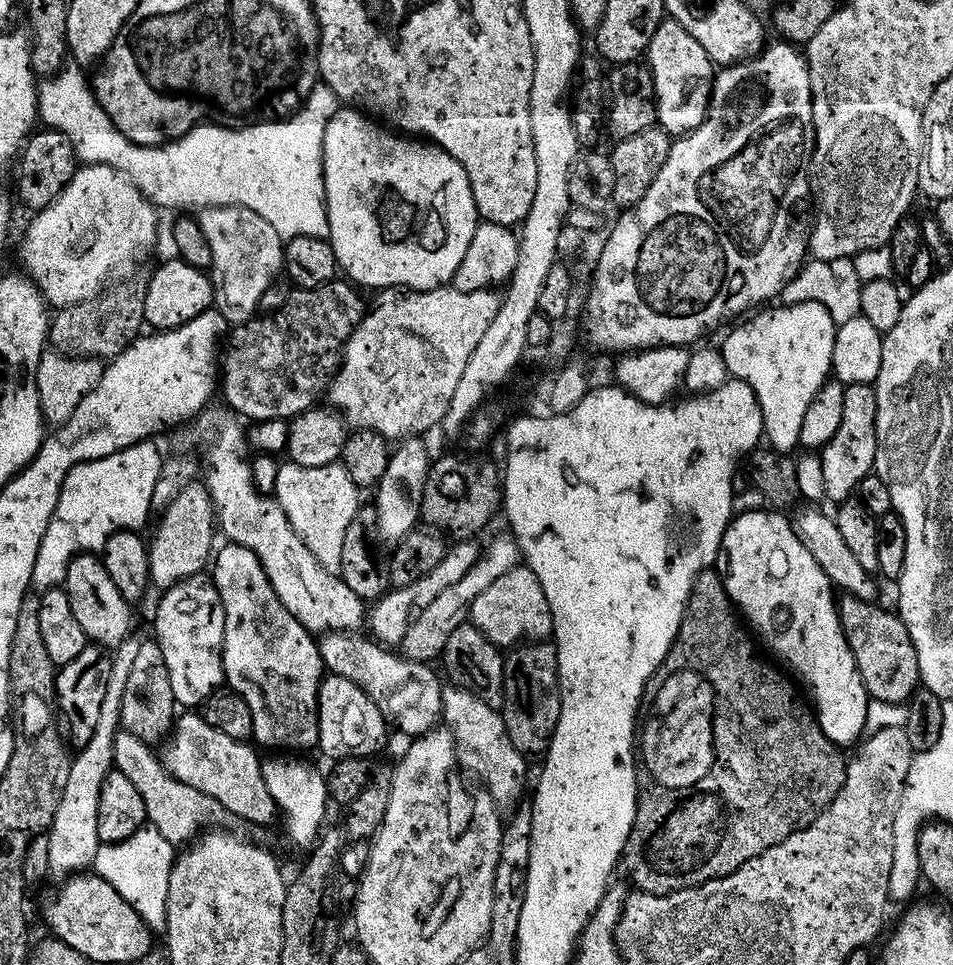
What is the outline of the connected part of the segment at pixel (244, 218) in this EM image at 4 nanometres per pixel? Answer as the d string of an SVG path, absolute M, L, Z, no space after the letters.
M208 207L197 215L202 232L210 244L213 303L227 323L238 325L257 311L260 294L281 273L284 239L266 218L245 207Z

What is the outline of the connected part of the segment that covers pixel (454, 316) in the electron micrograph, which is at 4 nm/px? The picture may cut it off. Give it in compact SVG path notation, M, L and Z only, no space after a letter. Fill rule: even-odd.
M441 286L439 288L426 288L423 290L412 290L407 294L397 294L392 290L384 290L379 293L380 296L376 300L376 305L371 305L370 310L365 311L364 317L358 322L357 328L350 334L348 340L343 346L343 353L340 358L340 367L336 371L331 384L326 391L326 400L335 411L344 417L345 421L352 428L369 428L370 430L378 430L378 434L387 436L389 441L396 442L401 438L416 438L427 428L432 428L441 423L446 414L446 410L450 406L450 398L454 398L454 390L458 386L458 378L462 378L462 369L465 368L466 362L470 358L470 354L474 351L474 346L478 346L478 342L482 339L482 333L486 330L486 326L490 326L490 322L494 322L494 314L498 314L501 293L496 290L480 288L474 292L463 292L455 286Z

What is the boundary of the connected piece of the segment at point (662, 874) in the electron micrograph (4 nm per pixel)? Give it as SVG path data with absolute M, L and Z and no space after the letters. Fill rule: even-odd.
M702 571L694 578L678 634L663 662L644 684L642 712L658 710L658 716L642 718L638 732L646 734L638 736L666 736L666 714L674 714L676 720L674 726L670 726L670 736L676 738L668 740L666 750L666 758L676 758L676 772L672 776L676 786L666 786L676 790L676 802L672 816L662 820L662 834L658 834L652 842L644 842L644 838L650 834L652 820L658 814L650 814L648 808L642 808L642 814L634 814L632 829L624 843L622 868L628 871L629 878L636 883L633 885L642 892L677 892L683 888L697 888L707 880L729 876L742 864L750 862L750 858L762 855L770 850L770 846L778 846L798 829L811 826L830 806L830 802L834 802L838 790L842 790L848 769L846 756L840 753L843 751L836 743L826 738L816 720L815 711L804 705L795 686L778 669L771 668L756 653L757 645L749 629L742 623L732 599L726 594L723 575L712 571ZM698 668L706 670L718 690L716 726L708 726L710 690L702 682ZM722 770L726 774L736 774L736 778L730 776L730 782L724 784L698 784L698 776L718 776Z

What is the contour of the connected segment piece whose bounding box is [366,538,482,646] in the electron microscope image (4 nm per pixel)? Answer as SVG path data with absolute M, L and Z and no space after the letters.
M472 538L457 539L449 547L442 562L438 562L438 566L434 566L434 570L430 570L430 574L422 574L422 578L418 578L418 582L410 582L404 588L393 587L385 592L371 605L366 616L367 627L372 627L371 635L381 645L399 645L406 630L414 622L414 618L418 618L418 614L422 614L422 610L426 610L426 606L430 606L430 602L434 602L434 598L438 598L438 594L442 594L442 590L446 590L446 586L454 586L454 582L458 582L458 578L462 578L462 574L466 574L466 570L470 570L470 566L480 557L482 548L479 543L477 545L476 543L477 541Z

